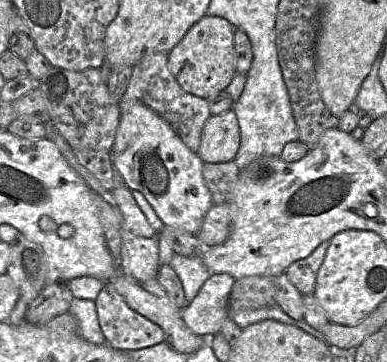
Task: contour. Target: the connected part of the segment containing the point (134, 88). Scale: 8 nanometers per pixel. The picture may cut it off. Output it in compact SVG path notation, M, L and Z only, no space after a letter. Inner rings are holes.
M168 52L145 56L134 67L127 90L120 102L139 101L159 115L183 143L194 153L198 152L203 127L211 116L208 100L184 91L168 69Z

